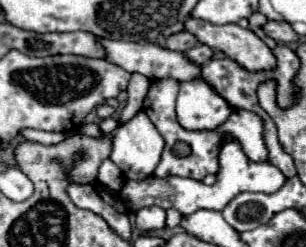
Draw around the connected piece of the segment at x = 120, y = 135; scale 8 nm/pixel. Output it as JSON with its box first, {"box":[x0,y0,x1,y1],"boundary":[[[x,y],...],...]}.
{"box":[110,111,164,179],"boundary":[[[140,111],[114,131],[110,159],[126,179],[146,179],[158,167],[164,145],[164,137],[156,131],[148,115]]]}

